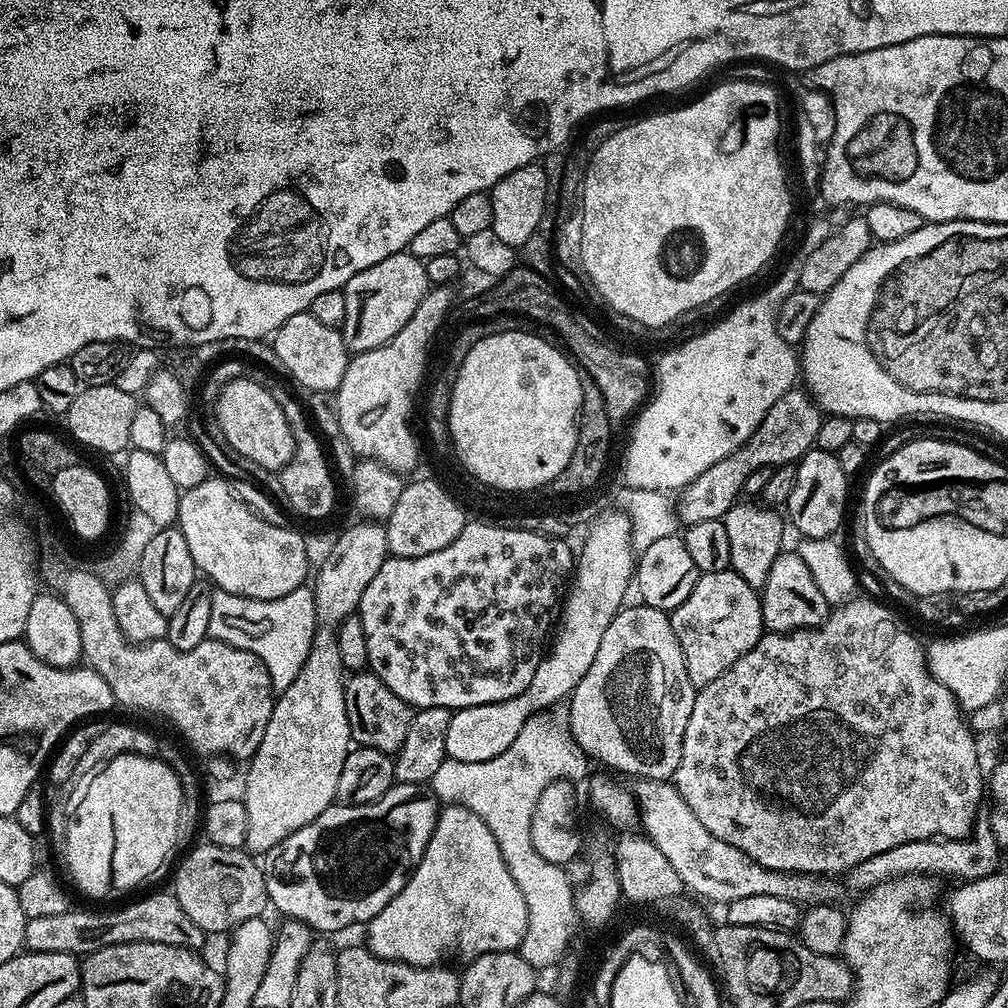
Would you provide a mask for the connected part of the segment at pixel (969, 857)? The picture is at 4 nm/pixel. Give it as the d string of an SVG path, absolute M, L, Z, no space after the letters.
M984 818L977 819L976 825L968 836L961 840L919 840L906 842L902 846L894 846L894 850L886 850L882 854L874 854L874 858L866 858L858 866L848 869L846 879L852 888L871 889L873 884L881 883L889 878L902 875L927 876L957 876L957 881L967 882L990 875L1001 867L1001 848L995 840L989 821Z

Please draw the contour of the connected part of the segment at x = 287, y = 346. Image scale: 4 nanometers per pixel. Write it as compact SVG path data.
M311 311L294 314L271 337L270 343L280 364L309 393L326 391L335 393L346 374L350 353L344 344L341 329L322 326Z

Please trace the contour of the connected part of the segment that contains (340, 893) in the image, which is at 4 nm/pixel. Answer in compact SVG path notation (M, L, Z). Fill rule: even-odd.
M393 783L391 790L369 804L341 804L333 802L314 822L294 830L278 846L266 853L262 860L268 903L284 916L313 928L316 932L340 932L355 924L367 925L382 906L402 890L412 869L422 858L440 817L441 801L431 787L422 784Z

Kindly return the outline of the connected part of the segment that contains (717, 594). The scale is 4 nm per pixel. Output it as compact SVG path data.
M731 570L697 575L690 598L671 612L672 629L682 646L686 674L697 690L705 688L750 650L765 635L764 619L757 589Z

